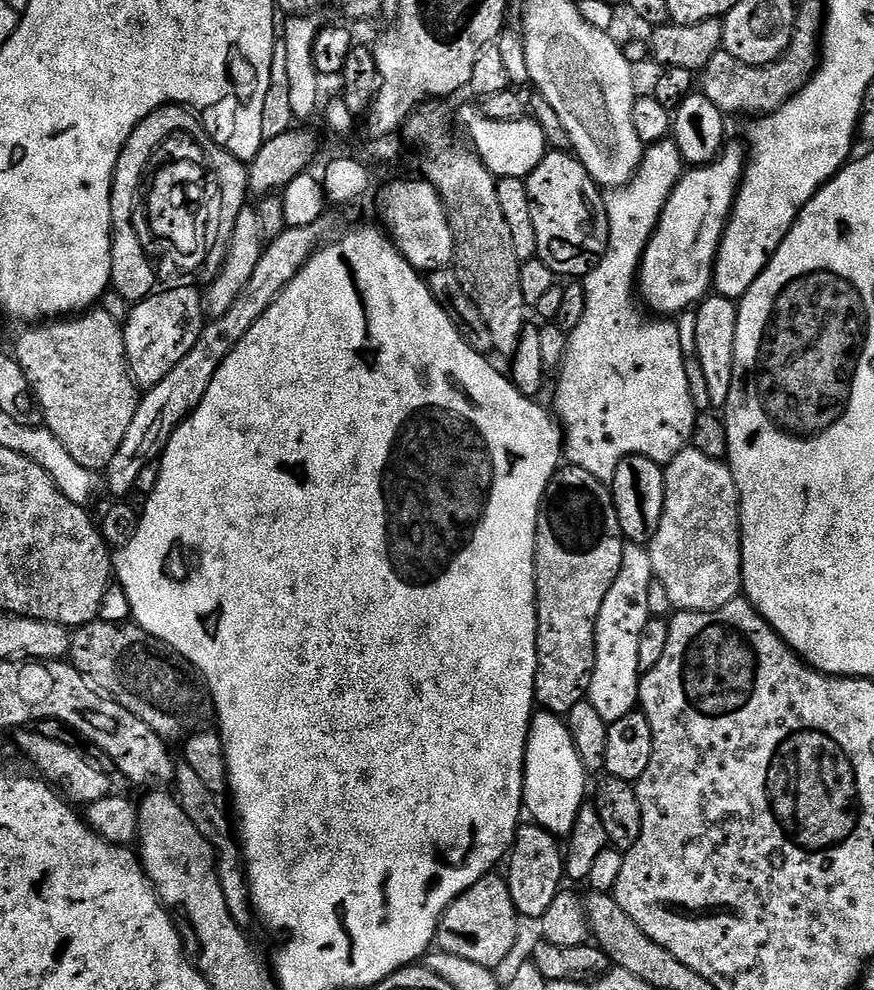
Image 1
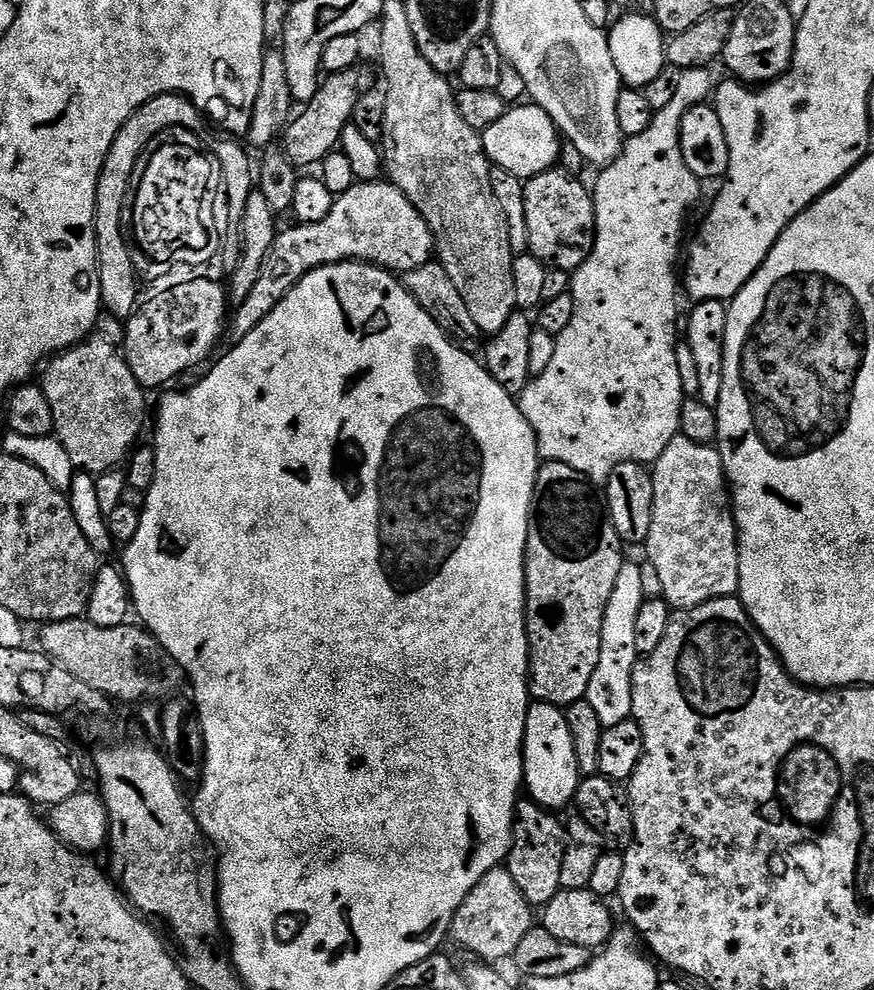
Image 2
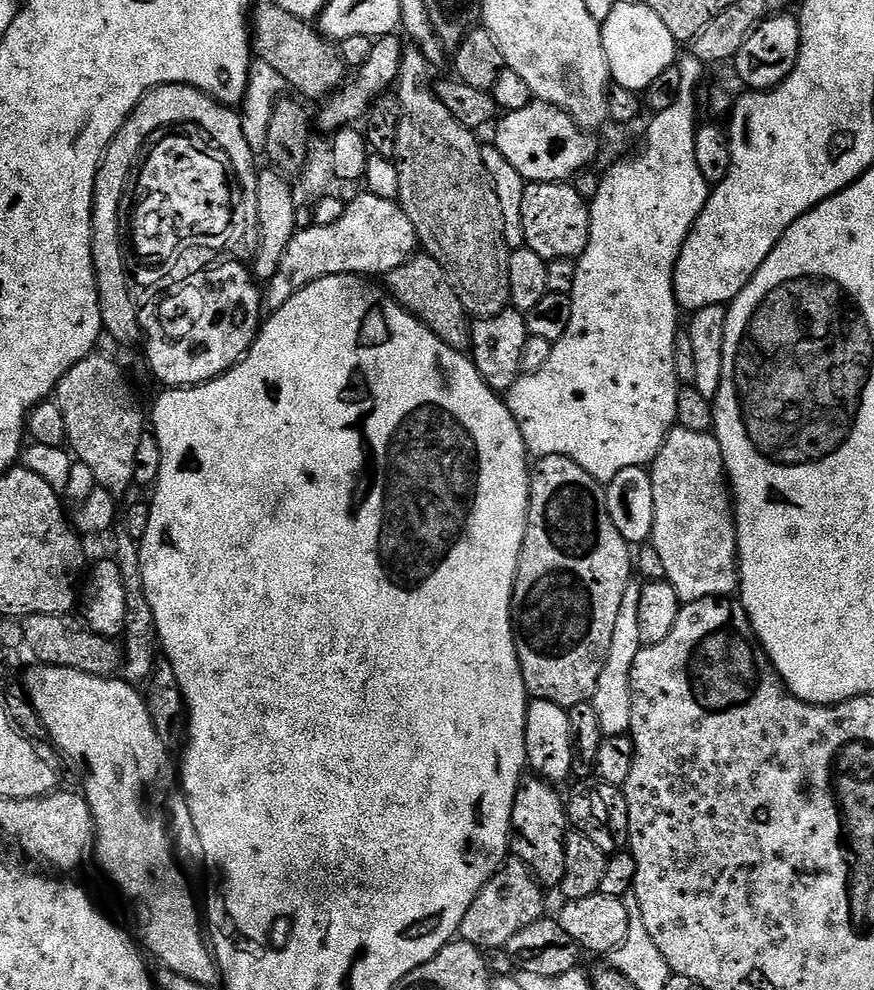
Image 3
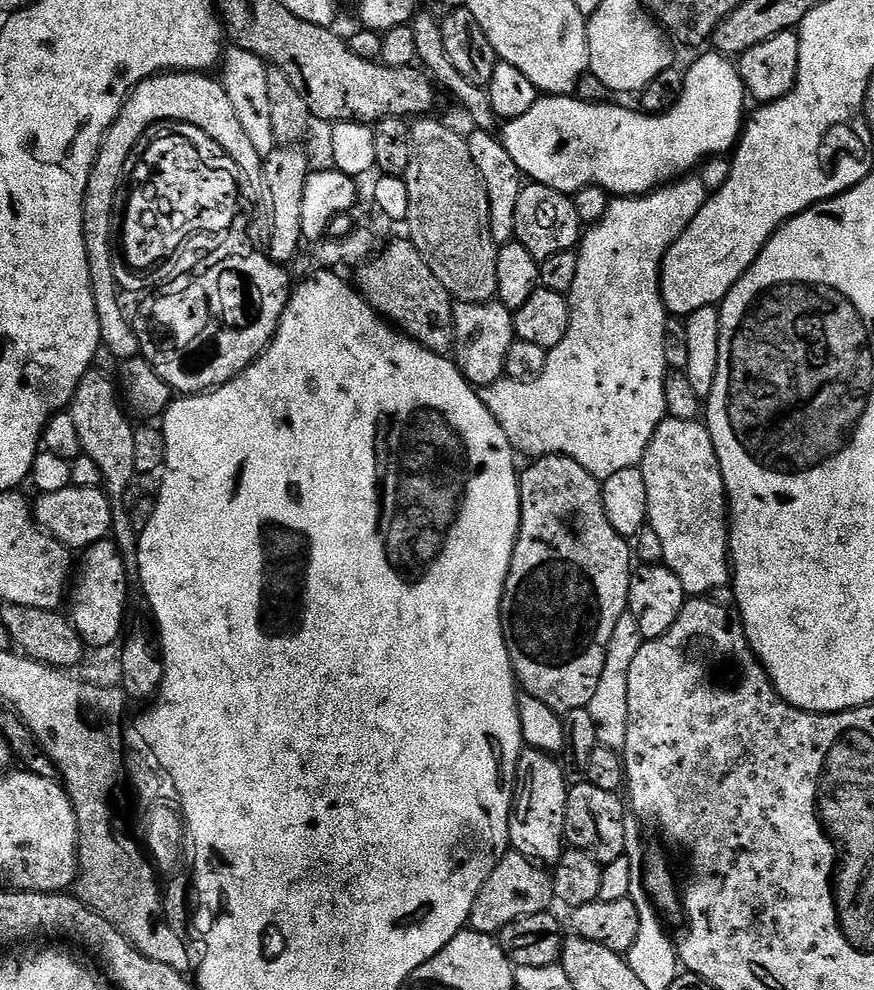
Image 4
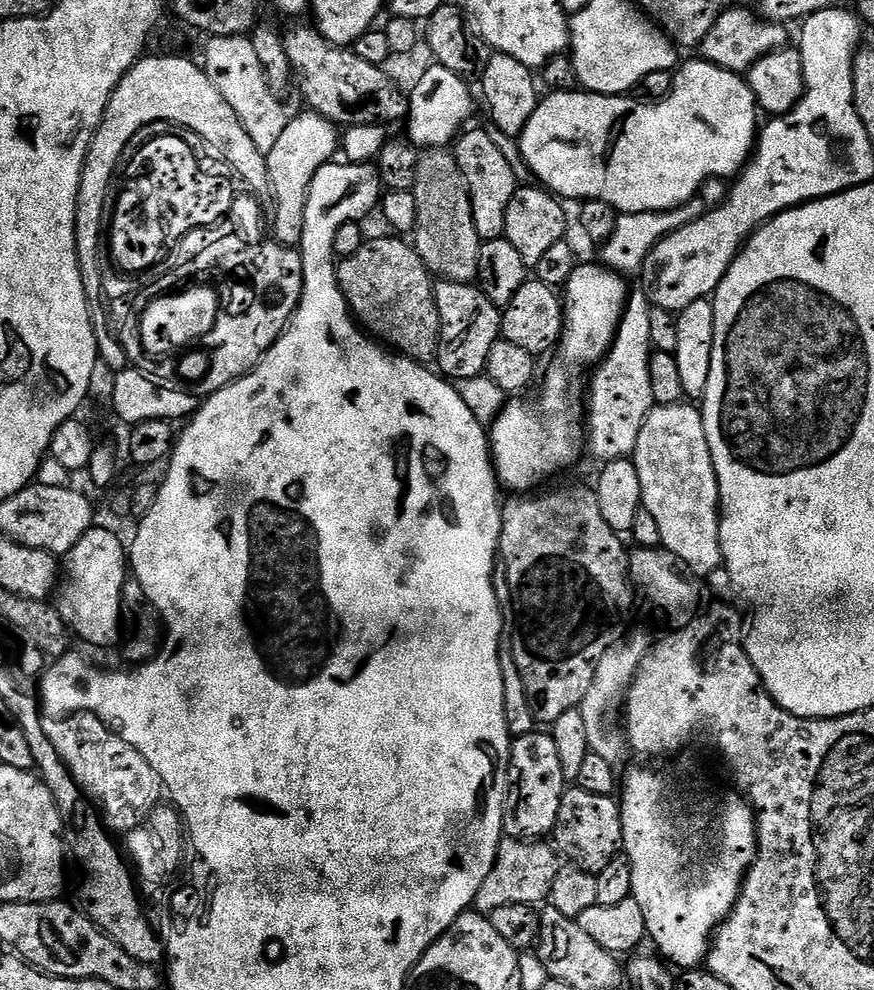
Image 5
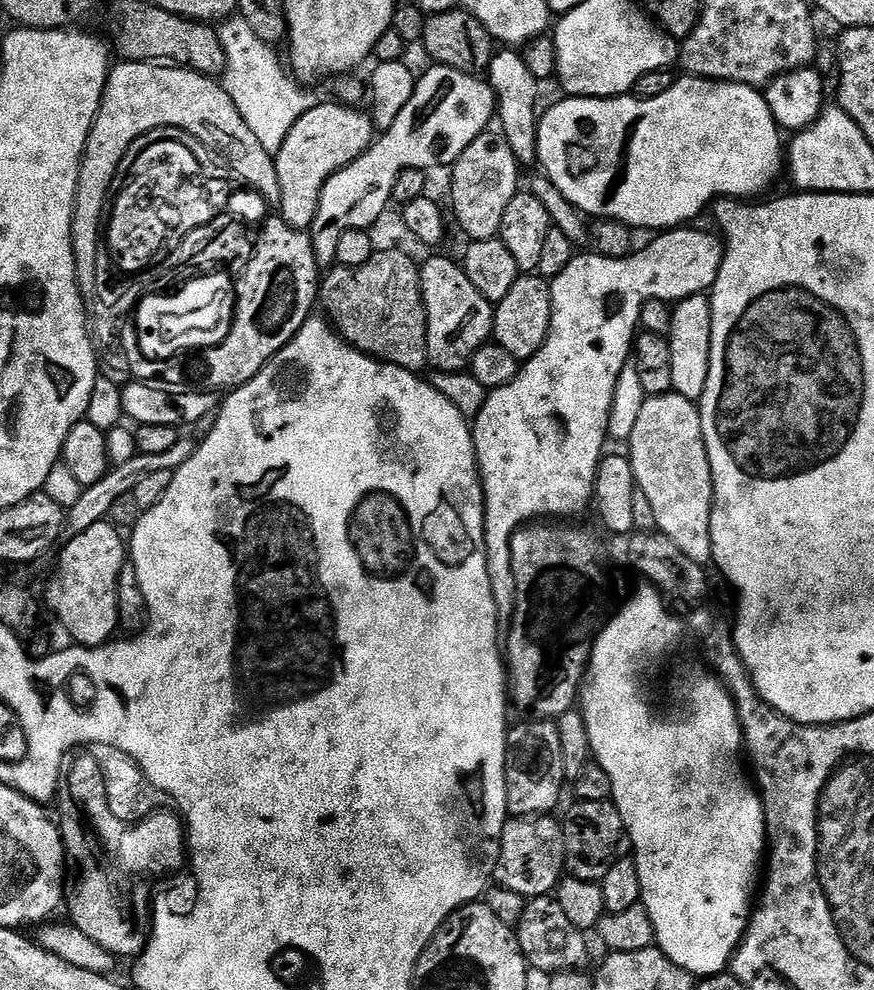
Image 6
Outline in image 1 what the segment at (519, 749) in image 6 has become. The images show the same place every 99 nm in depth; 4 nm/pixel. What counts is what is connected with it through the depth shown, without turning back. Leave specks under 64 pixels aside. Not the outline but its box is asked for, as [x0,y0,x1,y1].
[506,822,566,921]

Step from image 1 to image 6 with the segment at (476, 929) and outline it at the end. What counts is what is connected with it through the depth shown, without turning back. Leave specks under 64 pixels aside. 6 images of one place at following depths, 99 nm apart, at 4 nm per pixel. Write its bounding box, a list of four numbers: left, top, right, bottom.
[495,815,565,898]

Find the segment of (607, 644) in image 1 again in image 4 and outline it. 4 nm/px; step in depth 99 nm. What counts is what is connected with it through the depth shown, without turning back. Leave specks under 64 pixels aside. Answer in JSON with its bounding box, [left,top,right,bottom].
[587,612,643,750]

